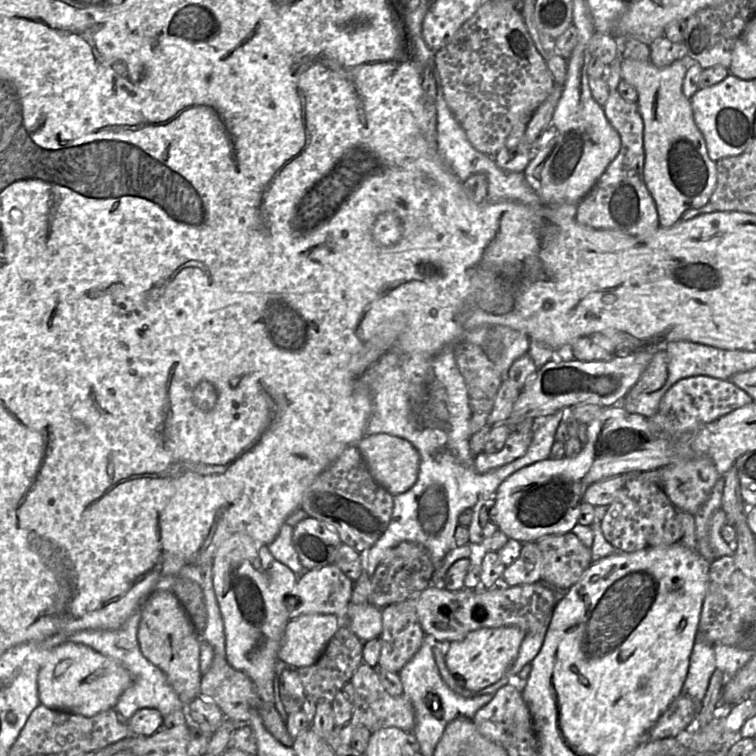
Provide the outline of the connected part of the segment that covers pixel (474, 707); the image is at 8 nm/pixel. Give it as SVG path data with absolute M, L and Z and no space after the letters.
M439 679L441 694L433 694L437 696L441 702L439 707L442 707L436 712L435 716L438 722L442 723L443 731L447 725L458 717L467 717L473 719L477 711L488 704L494 694L486 694L479 697L463 697L451 690L443 679Z

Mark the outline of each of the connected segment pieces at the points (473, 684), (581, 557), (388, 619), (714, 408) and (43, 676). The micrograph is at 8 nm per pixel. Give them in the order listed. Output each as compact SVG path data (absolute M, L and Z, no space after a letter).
M513 626L472 631L463 640L450 643L445 654L446 666L461 686L473 691L486 688L507 675L525 636L523 630Z
M572 532L547 535L536 541L543 555L541 581L556 591L567 591L592 561L591 548Z
M409 601L381 610L382 633L378 667L399 673L424 642L424 632Z
M693 376L671 386L662 397L658 411L647 418L653 431L664 438L672 450L672 462L661 468L661 487L677 509L695 515L721 476L710 459L699 457L691 447L700 428L752 402L753 399L730 380Z
M67 641L52 648L38 673L38 695L40 703L56 710L86 717L115 707L121 694L131 685L130 672L116 660L101 654L85 644Z

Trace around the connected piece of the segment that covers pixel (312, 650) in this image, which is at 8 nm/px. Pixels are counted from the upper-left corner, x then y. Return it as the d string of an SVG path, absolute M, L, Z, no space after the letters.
M307 614L290 620L278 660L297 669L315 664L339 627L340 619L330 614Z

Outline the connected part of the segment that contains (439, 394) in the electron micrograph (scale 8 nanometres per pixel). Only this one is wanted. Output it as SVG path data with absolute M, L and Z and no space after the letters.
M446 346L435 355L401 355L390 350L373 364L370 377L373 412L365 428L365 435L388 434L407 440L420 454L420 467L418 479L413 487L405 493L394 496L390 523L383 535L366 553L368 576L370 578L375 573L385 553L401 542L423 545L428 550L436 568L446 554L455 547L454 534L459 525L458 517L465 509L472 509L480 500L494 497L499 485L513 473L549 458L563 411L559 410L533 419L533 438L522 457L486 473L478 473L474 464L475 456L470 449L471 409L467 386L456 364L452 346Z

